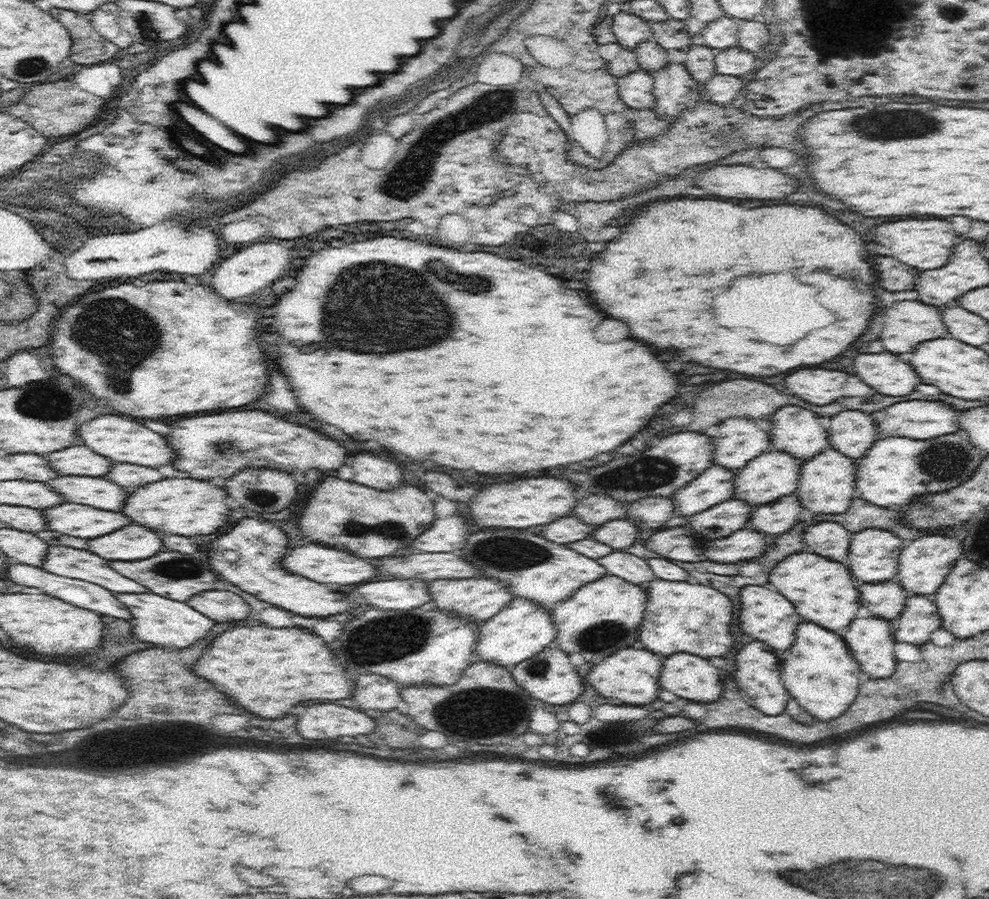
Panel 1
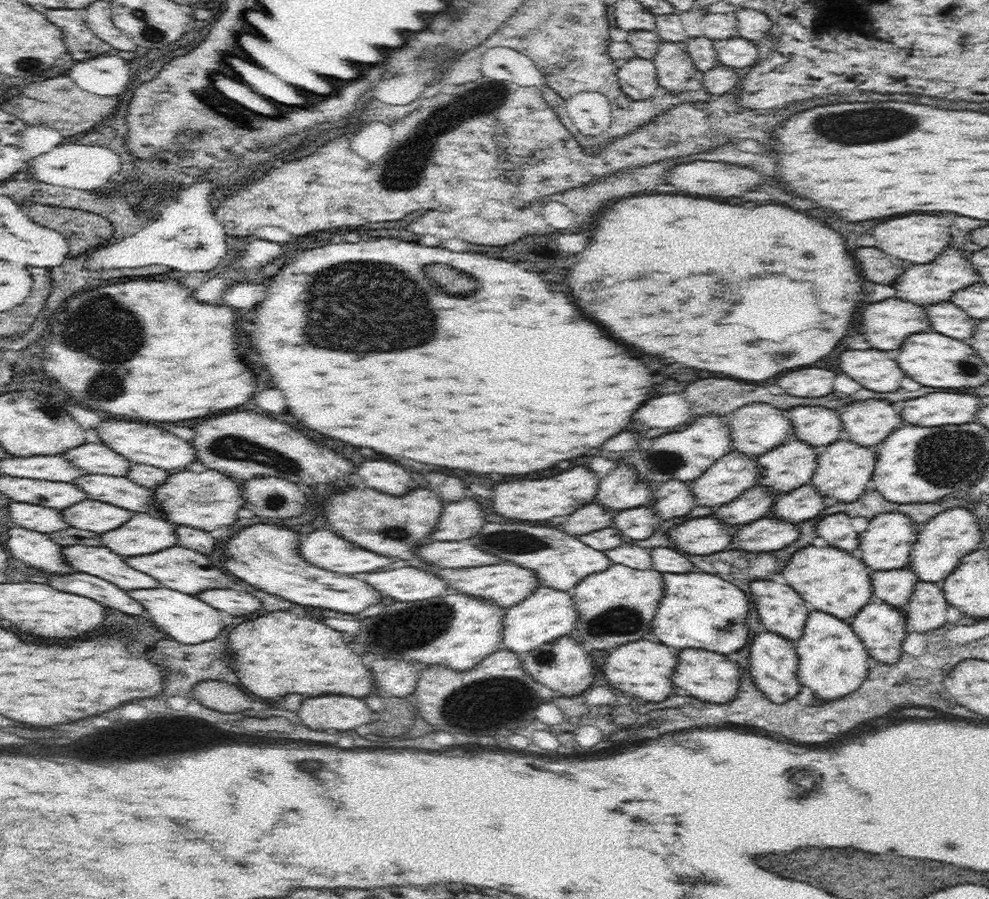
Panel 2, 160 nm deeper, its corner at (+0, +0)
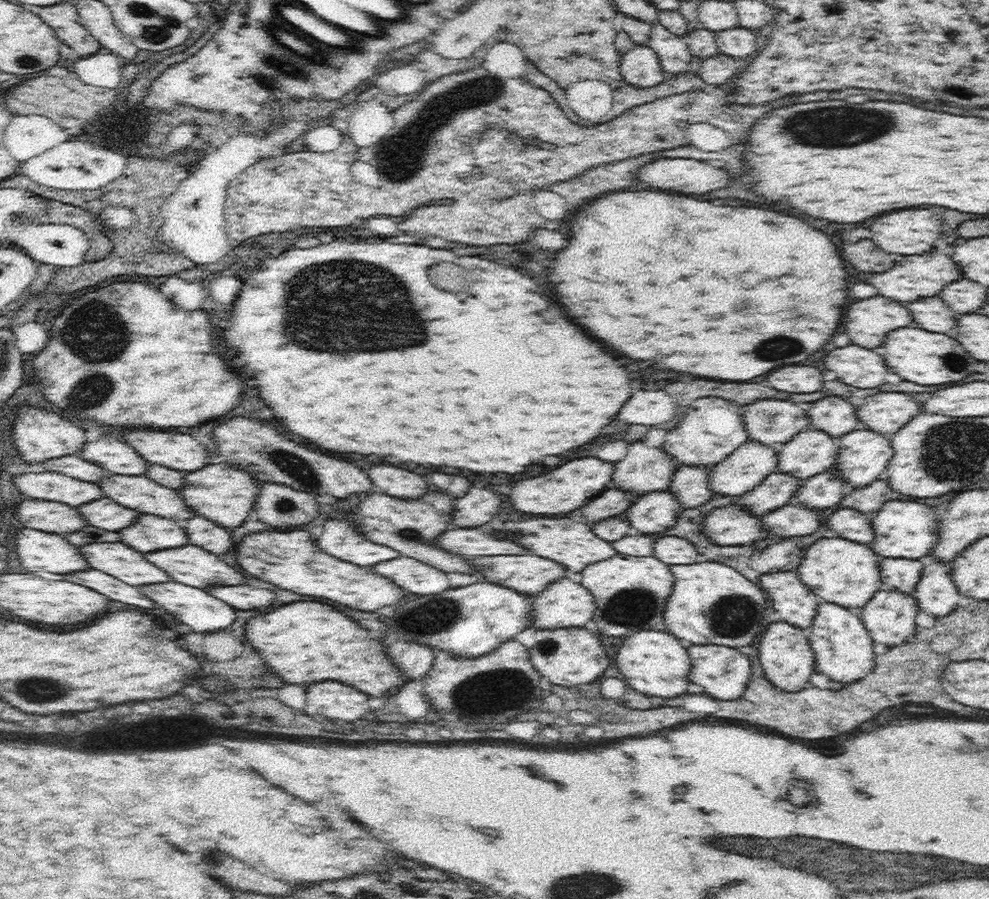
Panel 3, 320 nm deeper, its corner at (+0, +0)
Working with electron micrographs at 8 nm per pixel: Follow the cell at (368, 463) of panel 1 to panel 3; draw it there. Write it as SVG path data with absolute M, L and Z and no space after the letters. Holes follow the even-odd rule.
M372 466L368 470L368 476L378 488L378 492L386 492L396 498L418 498L426 490L426 482L422 476L416 476L396 466Z

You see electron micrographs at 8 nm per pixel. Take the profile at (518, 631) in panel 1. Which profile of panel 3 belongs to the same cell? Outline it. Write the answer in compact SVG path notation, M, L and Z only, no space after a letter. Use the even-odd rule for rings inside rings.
M572 575L550 582L542 592L532 598L531 602L533 610L530 612L530 627L536 630L583 627L597 610L594 595Z

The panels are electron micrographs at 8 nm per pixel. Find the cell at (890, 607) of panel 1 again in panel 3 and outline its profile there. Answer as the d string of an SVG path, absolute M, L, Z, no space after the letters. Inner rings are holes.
M882 557L880 563L880 589L898 589L913 594L926 563L919 559Z

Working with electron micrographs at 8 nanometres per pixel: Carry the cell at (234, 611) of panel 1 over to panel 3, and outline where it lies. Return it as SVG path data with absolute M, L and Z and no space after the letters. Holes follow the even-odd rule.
M218 586L210 588L208 592L220 600L226 600L236 610L266 608L276 600L274 591L253 586Z

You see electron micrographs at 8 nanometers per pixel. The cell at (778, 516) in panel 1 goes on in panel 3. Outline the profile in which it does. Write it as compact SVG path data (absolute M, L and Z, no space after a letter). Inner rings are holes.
M828 469L820 474L802 480L796 494L788 504L800 503L810 510L827 509L831 511L842 498L842 488L845 489L844 479L836 469Z

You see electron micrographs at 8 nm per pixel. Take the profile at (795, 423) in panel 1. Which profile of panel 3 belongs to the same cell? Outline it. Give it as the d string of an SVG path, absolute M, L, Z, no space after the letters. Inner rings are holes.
M827 396L810 403L810 428L822 430L835 439L860 428L856 405L840 396Z

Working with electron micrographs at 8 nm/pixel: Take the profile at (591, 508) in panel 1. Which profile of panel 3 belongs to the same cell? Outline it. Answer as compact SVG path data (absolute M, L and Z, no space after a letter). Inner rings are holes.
M636 441L627 446L624 460L616 462L612 486L642 496L644 493L666 491L679 461L667 454L662 447L646 446Z

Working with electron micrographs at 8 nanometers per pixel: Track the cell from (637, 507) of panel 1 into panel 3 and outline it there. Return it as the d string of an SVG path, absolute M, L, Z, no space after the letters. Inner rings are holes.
M679 466L675 470L667 490L676 497L680 508L699 507L713 497L708 487L709 470L702 466Z

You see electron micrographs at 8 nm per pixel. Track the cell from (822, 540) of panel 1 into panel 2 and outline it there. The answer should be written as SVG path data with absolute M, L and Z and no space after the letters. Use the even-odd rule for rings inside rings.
M836 513L822 518L816 524L816 536L827 540L828 545L852 552L858 548L859 535L846 513Z

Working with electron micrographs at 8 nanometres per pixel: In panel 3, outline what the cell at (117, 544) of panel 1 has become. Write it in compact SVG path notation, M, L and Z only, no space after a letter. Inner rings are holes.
M140 516L130 528L124 528L122 542L130 544L138 552L154 552L164 548L178 548L188 544L184 528L174 520L162 516Z

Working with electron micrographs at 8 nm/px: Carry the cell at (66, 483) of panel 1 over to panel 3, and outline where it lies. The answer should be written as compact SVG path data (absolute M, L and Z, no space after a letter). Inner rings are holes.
M114 474L106 476L98 484L104 490L104 496L144 514L156 514L164 518L176 516L184 520L196 516L196 512L184 504L182 496L176 490L160 486L146 476Z

